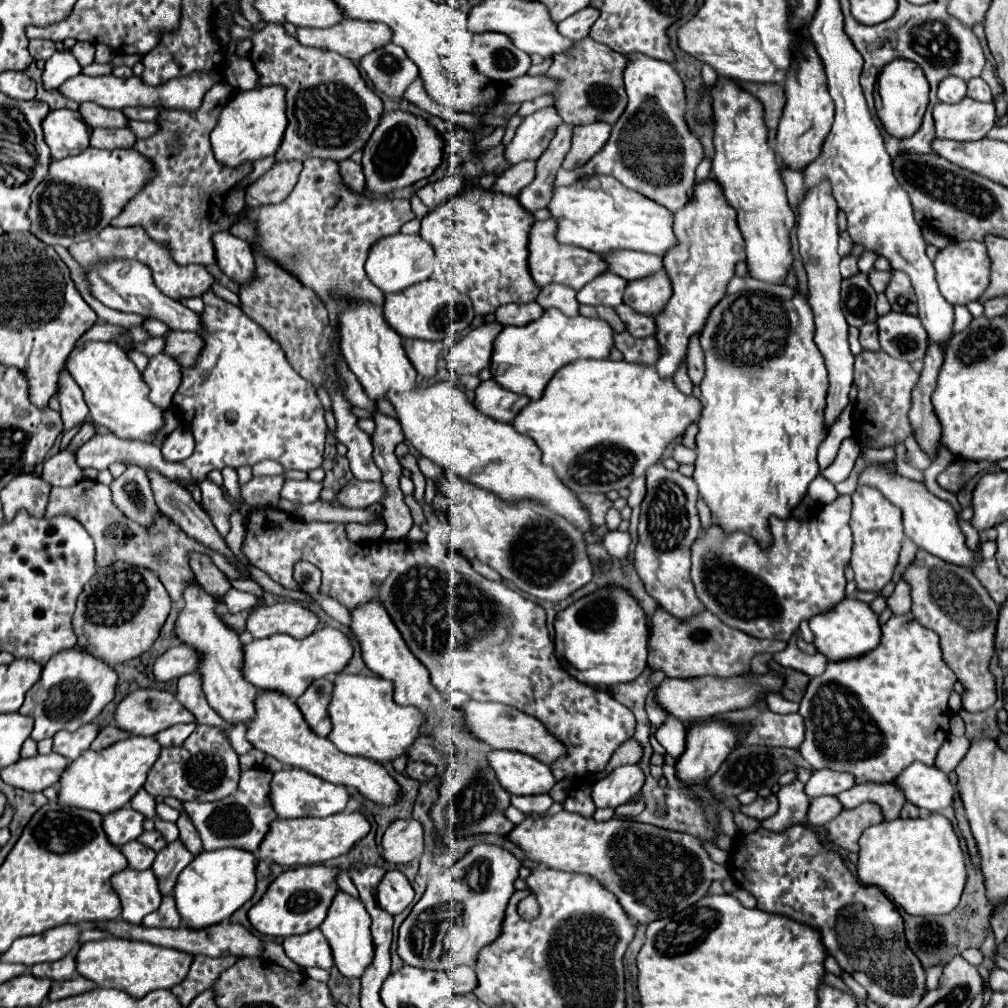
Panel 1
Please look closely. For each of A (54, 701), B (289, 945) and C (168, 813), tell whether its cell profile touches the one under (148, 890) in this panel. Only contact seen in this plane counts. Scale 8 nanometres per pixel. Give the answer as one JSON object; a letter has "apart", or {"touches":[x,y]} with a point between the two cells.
{"A":"apart","B":"apart","C":"apart"}

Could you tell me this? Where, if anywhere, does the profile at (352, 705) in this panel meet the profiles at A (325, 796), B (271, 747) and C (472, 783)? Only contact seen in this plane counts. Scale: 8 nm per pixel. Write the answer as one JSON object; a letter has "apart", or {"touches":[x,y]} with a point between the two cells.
{"A":"apart","B":{"touches":[351,754]},"C":{"touches":[400,703]}}

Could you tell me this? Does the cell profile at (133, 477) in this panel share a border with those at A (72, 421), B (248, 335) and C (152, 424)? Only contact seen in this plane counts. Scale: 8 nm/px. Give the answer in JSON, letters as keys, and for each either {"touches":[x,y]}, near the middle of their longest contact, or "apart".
{"A":"apart","B":{"touches":[137,465]},"C":"apart"}

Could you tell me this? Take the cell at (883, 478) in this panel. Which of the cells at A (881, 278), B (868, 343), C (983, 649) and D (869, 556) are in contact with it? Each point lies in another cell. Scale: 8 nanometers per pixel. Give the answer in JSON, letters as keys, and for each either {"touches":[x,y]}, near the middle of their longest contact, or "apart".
{"A":"apart","B":"apart","C":{"touches":[945,560]},"D":{"touches":[890,502]}}

